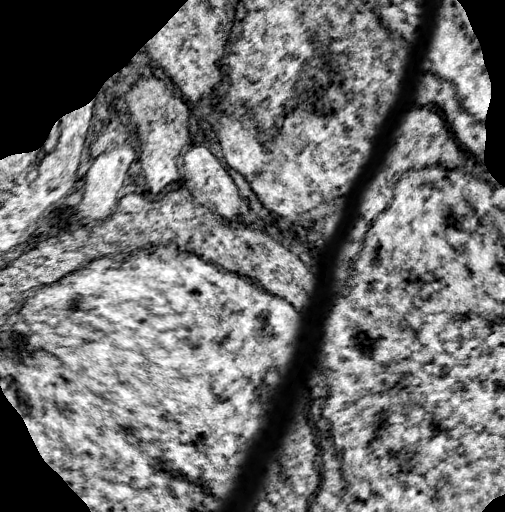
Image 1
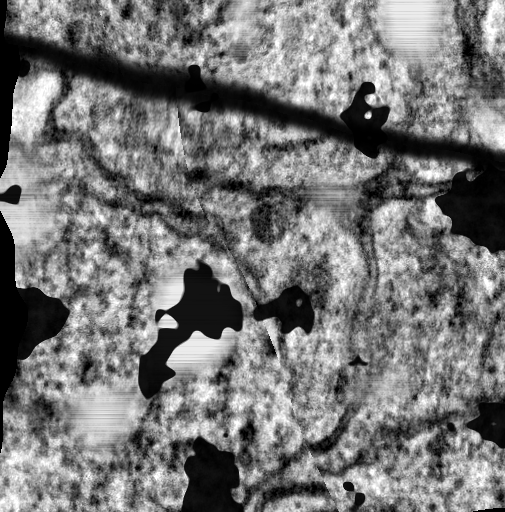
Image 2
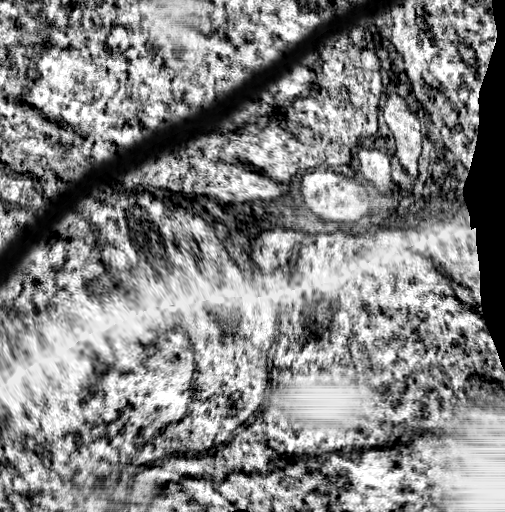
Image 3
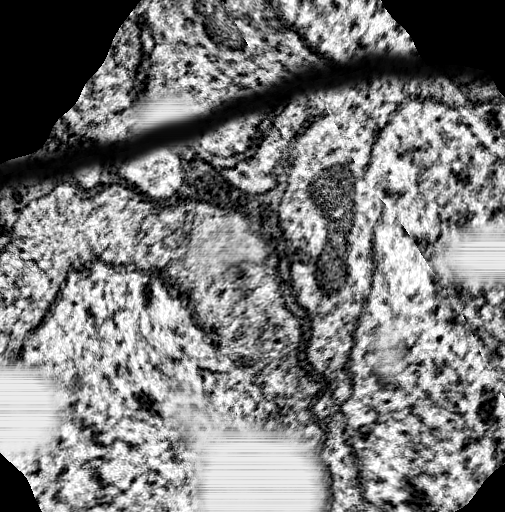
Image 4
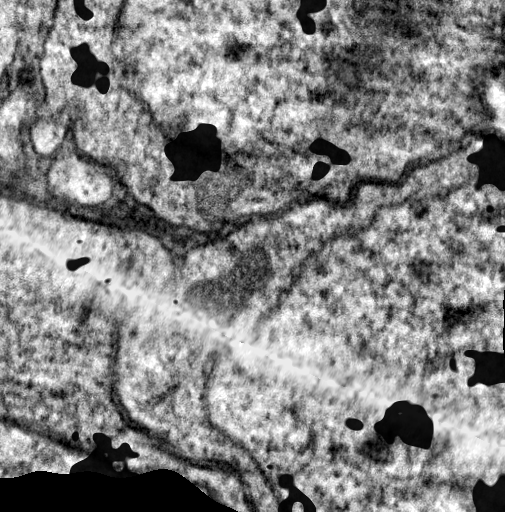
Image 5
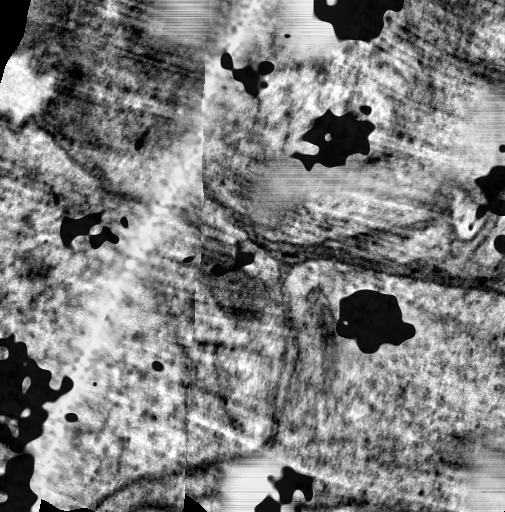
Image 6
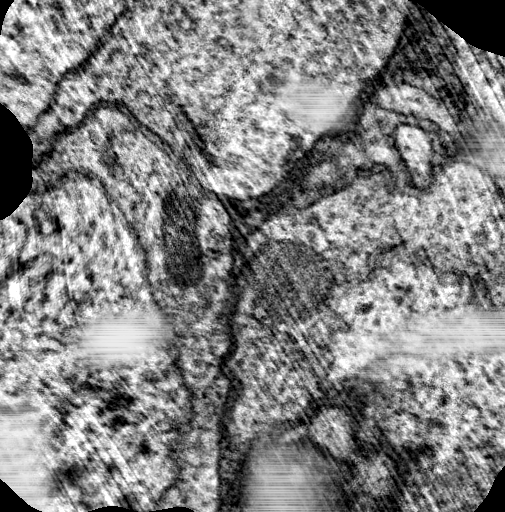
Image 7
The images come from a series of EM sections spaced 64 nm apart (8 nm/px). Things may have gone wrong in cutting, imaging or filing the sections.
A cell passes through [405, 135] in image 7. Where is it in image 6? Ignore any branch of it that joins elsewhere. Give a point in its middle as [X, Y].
[468, 218]

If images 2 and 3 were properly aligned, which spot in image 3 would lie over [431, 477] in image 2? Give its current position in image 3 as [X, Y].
[315, 505]

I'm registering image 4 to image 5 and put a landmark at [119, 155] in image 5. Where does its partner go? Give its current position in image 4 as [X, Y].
[148, 216]

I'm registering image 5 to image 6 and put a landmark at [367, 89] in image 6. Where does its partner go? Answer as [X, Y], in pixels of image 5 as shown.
[181, 42]

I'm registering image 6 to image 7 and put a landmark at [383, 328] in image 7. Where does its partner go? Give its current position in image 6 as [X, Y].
[319, 90]

